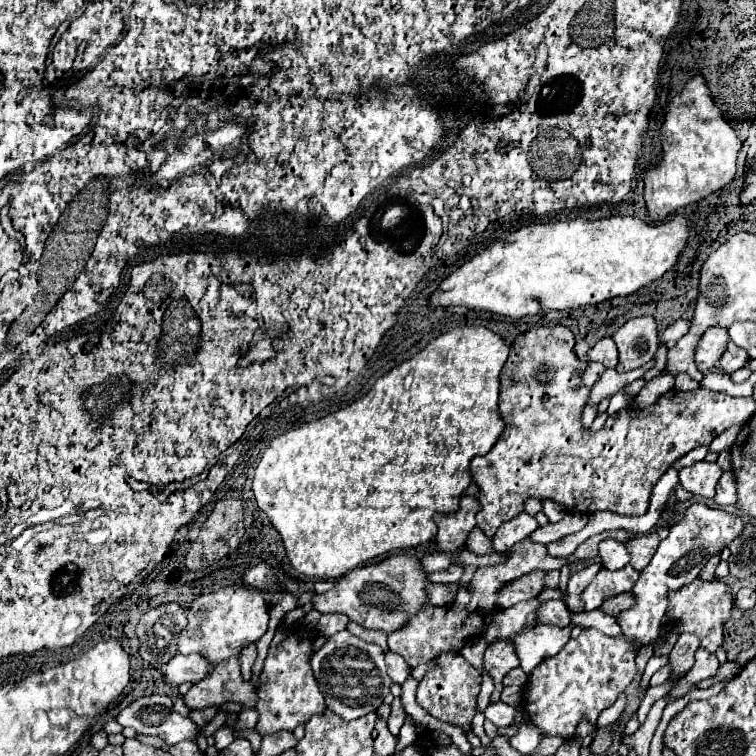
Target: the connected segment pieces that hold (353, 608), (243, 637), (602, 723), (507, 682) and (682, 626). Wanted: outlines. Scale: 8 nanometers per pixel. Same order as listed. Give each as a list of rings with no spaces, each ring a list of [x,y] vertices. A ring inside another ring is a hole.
[[[390,555],[378,563],[352,569],[348,575],[338,579],[334,589],[316,595],[312,603],[320,613],[344,613],[350,621],[362,625],[364,629],[392,633],[406,627],[408,621],[426,605],[430,585],[432,581],[428,579],[428,573],[418,557]]]
[[[234,585],[198,597],[188,609],[188,625],[178,637],[180,653],[198,653],[216,667],[218,663],[238,657],[242,647],[258,641],[268,629],[268,605],[264,597],[246,587]]]
[[[620,695],[620,697],[616,699],[616,703],[614,703],[612,707],[608,707],[606,711],[602,711],[602,713],[598,715],[598,721],[596,721],[596,727],[598,727],[598,729],[602,729],[602,727],[606,727],[606,725],[614,723],[614,721],[618,719],[618,715],[622,713],[624,705],[626,705],[626,697],[624,697],[624,695]]]
[[[516,667],[509,671],[503,680],[504,686],[516,685],[523,687],[528,681],[528,676],[522,671],[520,667]]]
[[[694,579],[690,585],[684,585],[680,591],[668,593],[668,611],[672,619],[670,625],[676,627],[678,633],[694,633],[700,637],[700,647],[714,653],[724,643],[724,623],[732,615],[732,595],[726,583]]]

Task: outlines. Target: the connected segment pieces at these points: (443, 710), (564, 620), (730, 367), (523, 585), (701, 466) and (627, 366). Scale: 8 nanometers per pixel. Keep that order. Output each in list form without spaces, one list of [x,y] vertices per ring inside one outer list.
[[[442,653],[438,657],[438,669],[428,673],[420,685],[418,685],[418,705],[422,705],[432,717],[452,723],[452,725],[460,725],[464,729],[464,733],[472,731],[472,719],[476,715],[476,697],[480,691],[480,673],[460,655],[452,655],[452,653]]]
[[[544,601],[538,607],[538,623],[554,625],[554,627],[568,627],[570,623],[570,611],[564,605],[564,601]]]
[[[730,341],[724,357],[722,357],[720,363],[718,363],[718,367],[720,367],[722,373],[732,375],[732,373],[738,371],[740,367],[744,367],[746,361],[748,361],[748,353],[746,353],[742,347],[738,347],[738,345],[734,345],[734,343]]]
[[[530,571],[528,575],[522,575],[520,579],[506,583],[500,589],[500,593],[496,593],[496,605],[506,609],[520,601],[534,599],[544,589],[544,575],[544,571]]]
[[[694,463],[690,467],[680,469],[680,485],[690,491],[694,497],[700,499],[712,499],[714,497],[714,487],[722,475],[722,469],[716,463]]]
[[[636,317],[622,325],[612,339],[618,345],[620,361],[616,365],[618,373],[634,371],[642,367],[646,361],[654,359],[658,349],[658,331],[656,321],[652,317]]]

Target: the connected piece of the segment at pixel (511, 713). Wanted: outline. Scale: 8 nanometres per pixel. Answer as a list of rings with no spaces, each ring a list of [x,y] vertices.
[[[502,701],[488,705],[488,709],[484,711],[484,717],[490,719],[496,727],[508,727],[513,723],[516,710]]]

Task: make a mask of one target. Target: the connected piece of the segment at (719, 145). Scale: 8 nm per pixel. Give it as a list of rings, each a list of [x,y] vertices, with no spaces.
[[[696,75],[666,107],[666,119],[662,125],[664,157],[660,165],[652,167],[644,175],[644,201],[648,217],[652,221],[664,221],[680,207],[698,203],[706,195],[712,195],[730,183],[736,175],[736,155],[740,147],[742,141],[722,117],[720,109],[714,107],[704,79]]]

